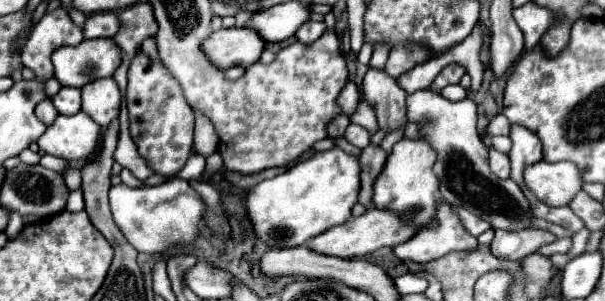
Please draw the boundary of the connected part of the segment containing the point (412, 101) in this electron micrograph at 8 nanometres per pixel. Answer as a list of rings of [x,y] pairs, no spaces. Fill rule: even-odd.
[[[421,89],[415,91],[411,95],[407,95],[407,119],[411,123],[417,123],[419,127],[419,135],[433,147],[433,151],[437,153],[437,161],[433,165],[433,171],[441,183],[441,195],[447,203],[451,205],[459,205],[471,213],[475,213],[477,217],[489,221],[493,225],[493,229],[511,229],[511,231],[519,231],[525,227],[531,227],[529,219],[533,217],[529,201],[525,199],[523,191],[519,189],[519,185],[513,179],[497,179],[491,171],[489,171],[489,161],[487,161],[487,149],[483,149],[483,141],[477,133],[477,105],[473,103],[473,99],[463,99],[463,101],[449,101],[445,99],[441,93],[431,93],[431,89]]]

